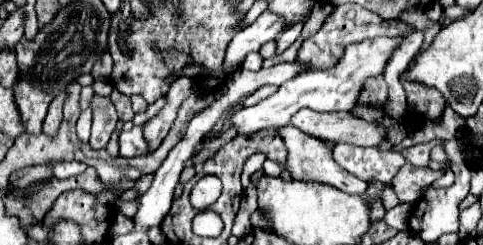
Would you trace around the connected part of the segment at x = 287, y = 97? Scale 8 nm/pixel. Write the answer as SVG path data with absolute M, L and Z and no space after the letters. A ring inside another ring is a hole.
M383 36L383 38L349 44L345 48L345 54L339 60L339 64L335 64L333 68L327 68L327 70L309 70L305 74L291 78L289 82L281 84L279 90L271 98L255 104L251 108L235 110L231 116L231 124L239 128L239 134L249 134L249 132L257 132L257 130L271 128L271 126L277 126L277 128L287 126L291 122L291 116L301 108L311 108L311 110L319 110L319 112L353 110L353 108L357 108L359 94L365 86L365 80L379 76L383 72L391 52L397 48L397 44L401 40L403 38Z

